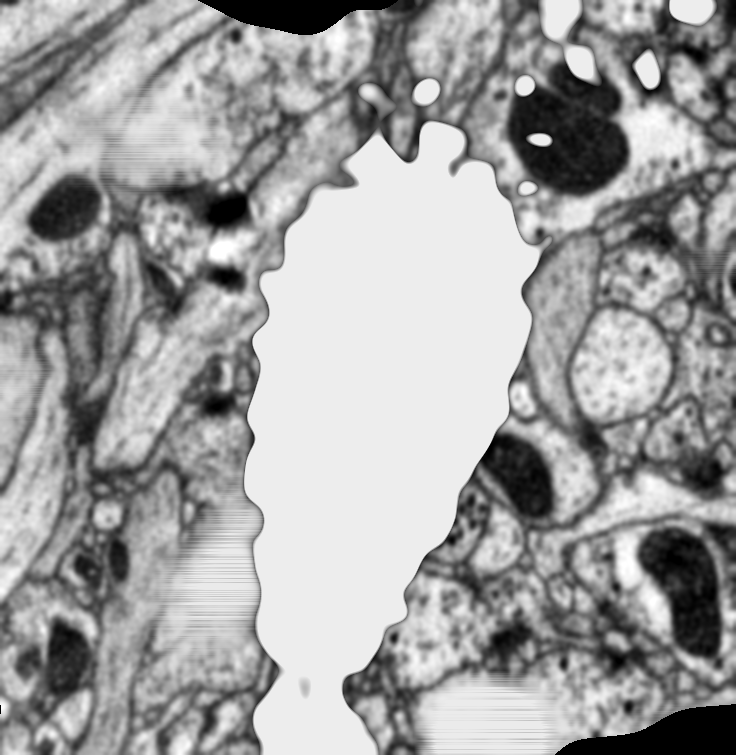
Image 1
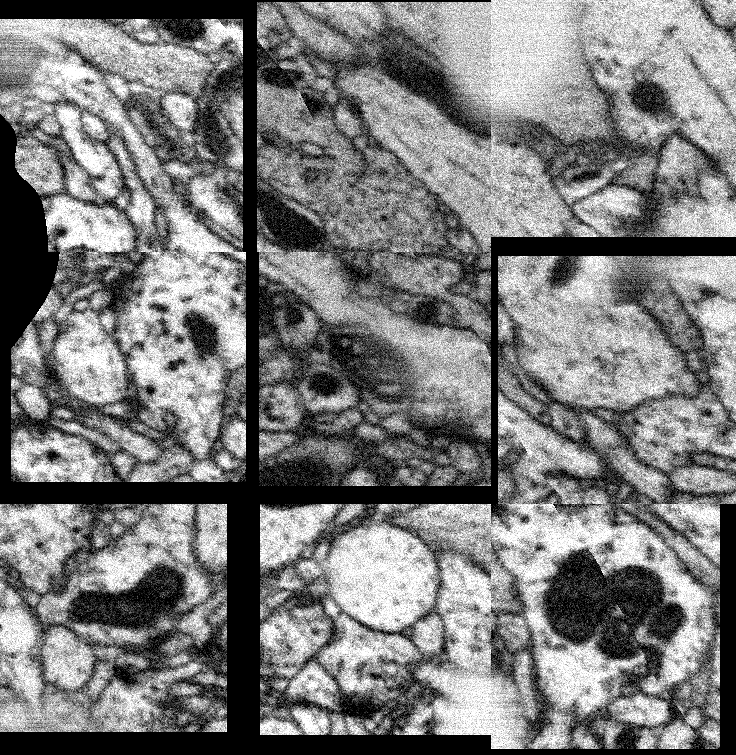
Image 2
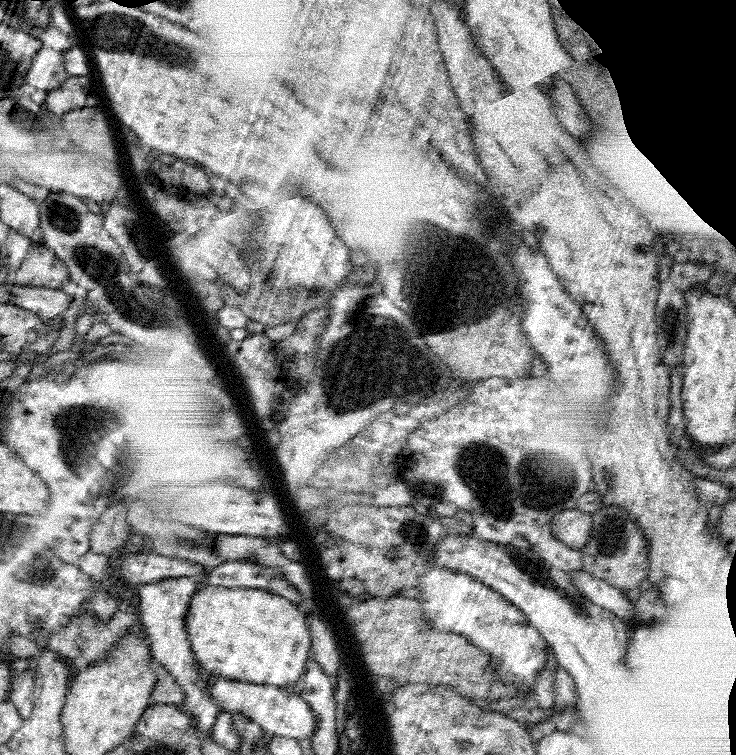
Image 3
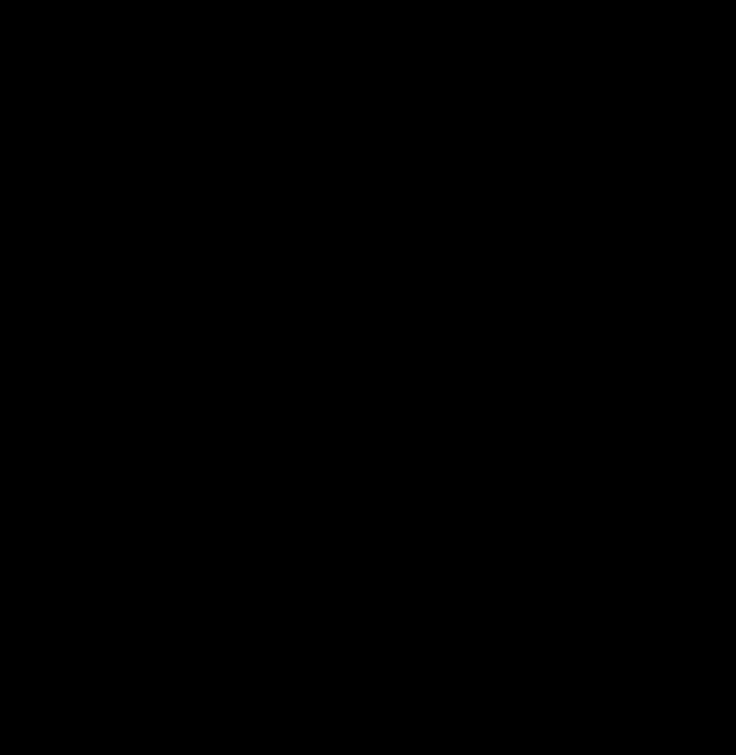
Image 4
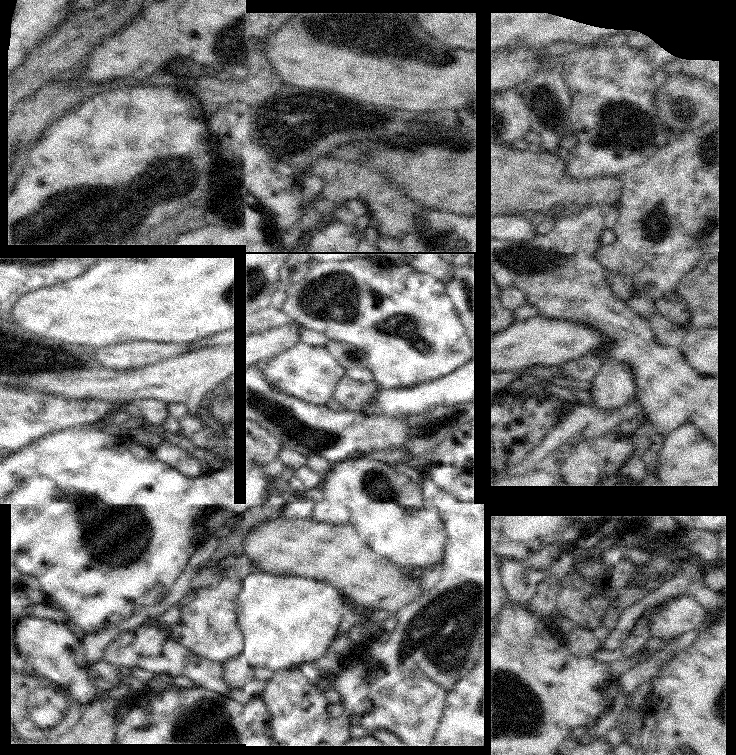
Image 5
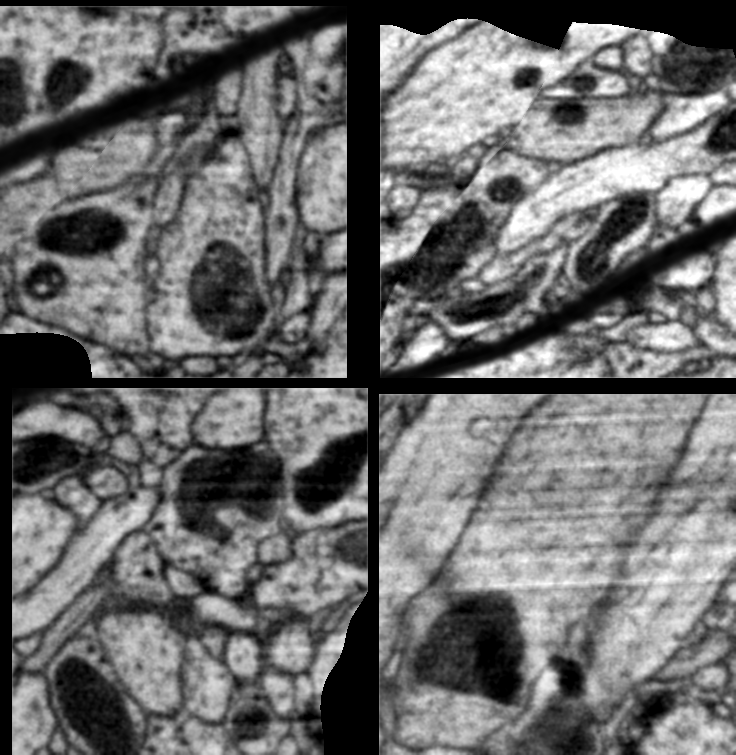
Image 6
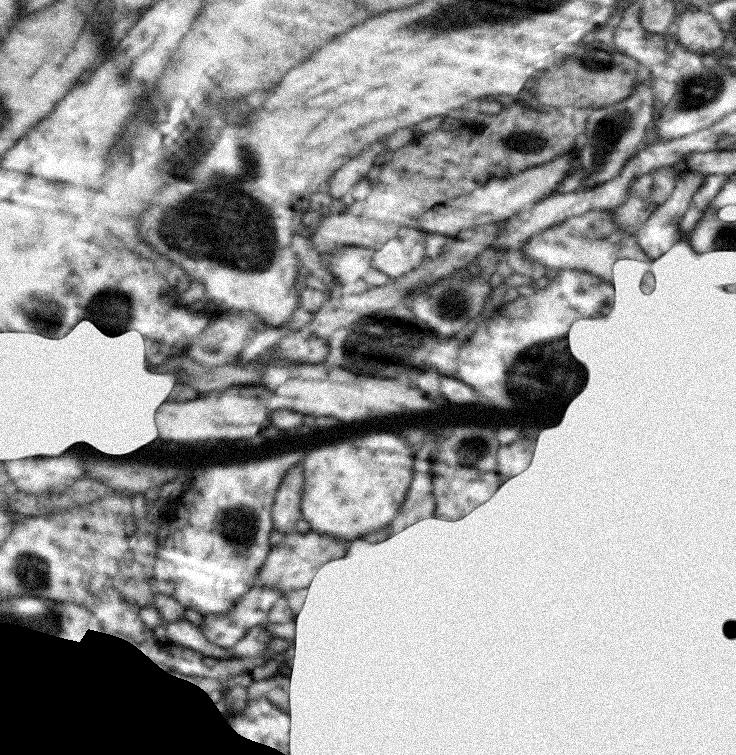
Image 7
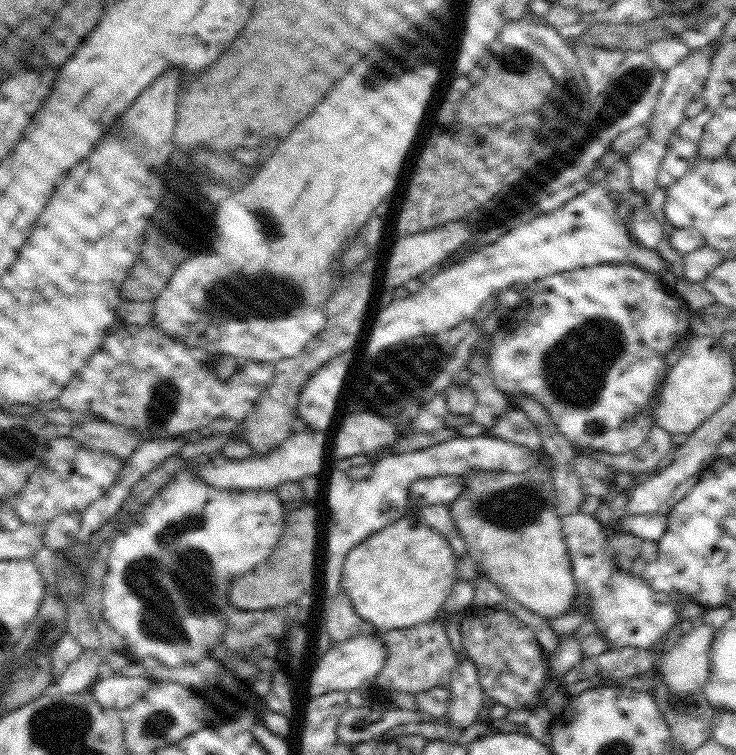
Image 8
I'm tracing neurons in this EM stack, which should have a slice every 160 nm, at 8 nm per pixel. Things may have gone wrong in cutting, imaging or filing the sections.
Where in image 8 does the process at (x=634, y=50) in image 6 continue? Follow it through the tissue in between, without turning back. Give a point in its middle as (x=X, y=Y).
(x=636, y=9)

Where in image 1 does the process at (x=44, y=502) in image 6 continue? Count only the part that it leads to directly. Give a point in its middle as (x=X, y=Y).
(x=622, y=369)

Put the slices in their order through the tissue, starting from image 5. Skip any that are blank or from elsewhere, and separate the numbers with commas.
5, 1, 2, 8, 7, 3, 6

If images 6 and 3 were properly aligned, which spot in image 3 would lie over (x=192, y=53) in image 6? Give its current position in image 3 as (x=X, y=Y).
(x=345, y=440)

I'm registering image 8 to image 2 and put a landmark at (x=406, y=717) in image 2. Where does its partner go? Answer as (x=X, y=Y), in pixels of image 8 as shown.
(x=358, y=722)

